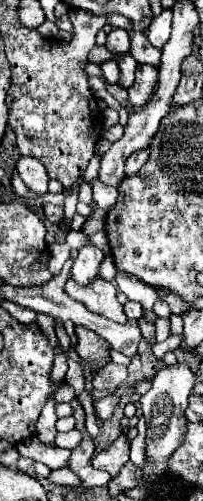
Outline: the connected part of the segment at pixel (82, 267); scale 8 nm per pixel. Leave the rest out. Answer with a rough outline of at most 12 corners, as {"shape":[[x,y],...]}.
{"shape":[[85,244],[71,268],[71,278],[89,284],[99,274],[103,252]]}

